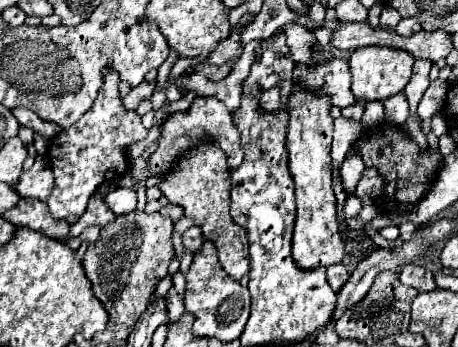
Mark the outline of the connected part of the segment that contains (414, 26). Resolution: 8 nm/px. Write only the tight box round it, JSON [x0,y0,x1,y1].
[396,18,422,36]

